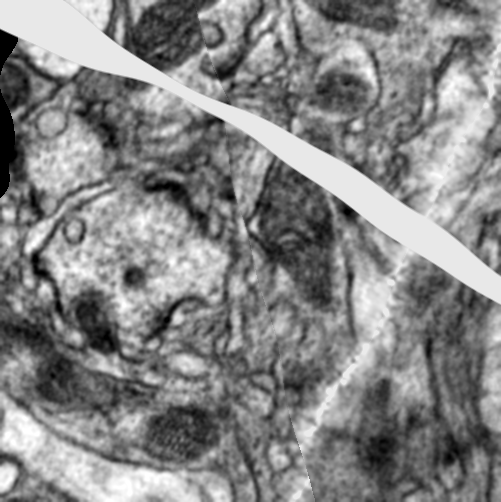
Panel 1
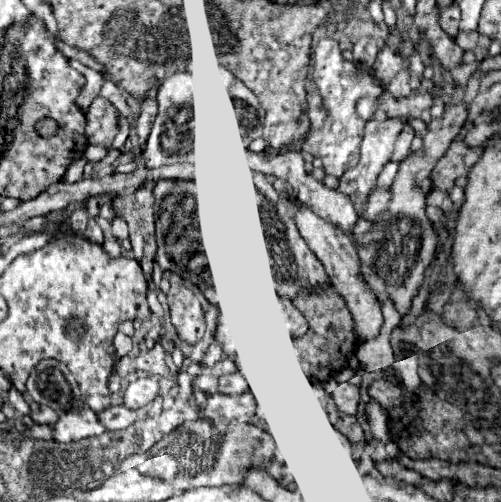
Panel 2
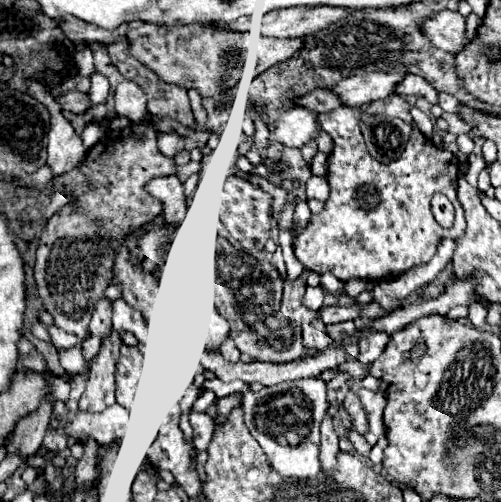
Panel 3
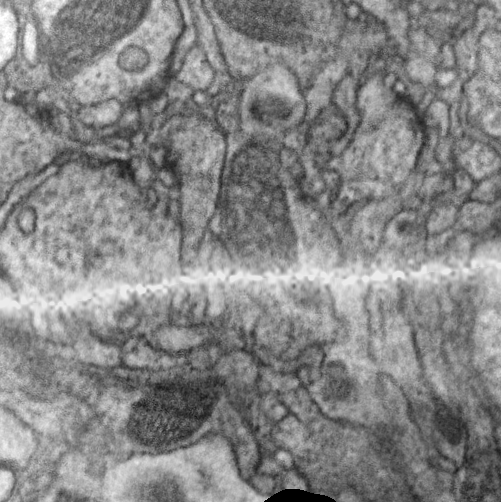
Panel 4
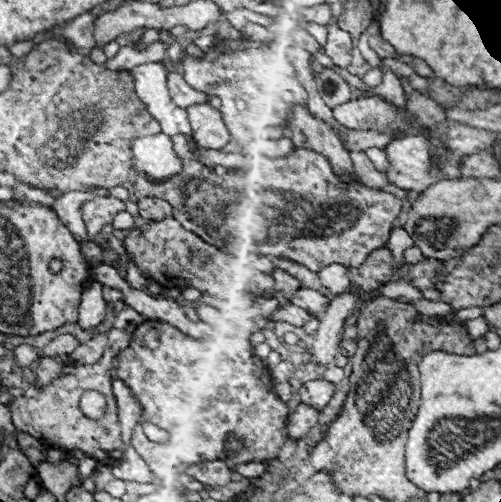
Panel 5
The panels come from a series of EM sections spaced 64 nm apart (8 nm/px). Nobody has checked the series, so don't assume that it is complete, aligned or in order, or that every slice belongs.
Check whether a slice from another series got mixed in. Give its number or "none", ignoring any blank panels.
none

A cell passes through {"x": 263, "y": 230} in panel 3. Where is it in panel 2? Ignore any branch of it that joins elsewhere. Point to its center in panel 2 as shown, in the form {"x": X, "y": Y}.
{"x": 188, "y": 323}

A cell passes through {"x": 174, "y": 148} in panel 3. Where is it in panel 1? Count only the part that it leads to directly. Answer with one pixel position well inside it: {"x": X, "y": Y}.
{"x": 262, "y": 403}

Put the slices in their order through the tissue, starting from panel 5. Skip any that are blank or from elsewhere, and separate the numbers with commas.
5, 4, 1, 2, 3

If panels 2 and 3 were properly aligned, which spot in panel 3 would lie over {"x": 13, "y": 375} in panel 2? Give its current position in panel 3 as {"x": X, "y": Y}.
{"x": 423, "y": 142}

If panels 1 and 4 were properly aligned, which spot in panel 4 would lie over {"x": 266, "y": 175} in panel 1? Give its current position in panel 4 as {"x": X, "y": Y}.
{"x": 219, "y": 174}

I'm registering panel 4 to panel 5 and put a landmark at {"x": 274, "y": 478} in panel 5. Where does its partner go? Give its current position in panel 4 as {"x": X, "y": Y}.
{"x": 44, "y": 353}

